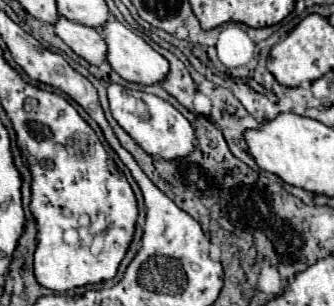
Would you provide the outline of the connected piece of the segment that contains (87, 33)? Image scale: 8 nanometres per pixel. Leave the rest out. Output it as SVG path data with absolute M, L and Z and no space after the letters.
M62 16L58 18L58 24L54 28L56 28L56 34L86 62L94 66L108 62L106 60L108 46L104 36L98 30L82 26L82 24L74 24Z

